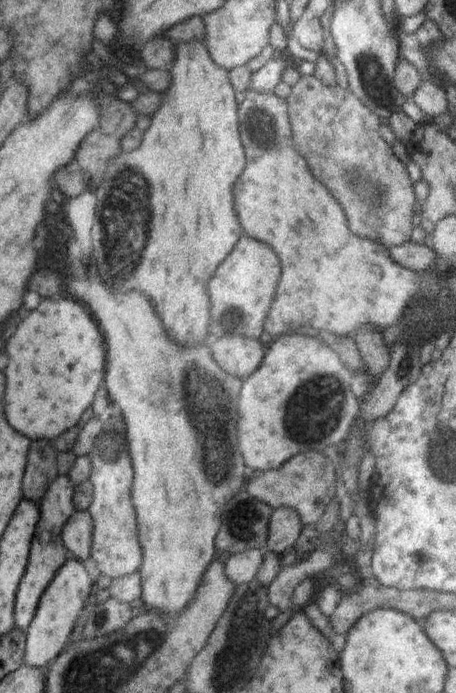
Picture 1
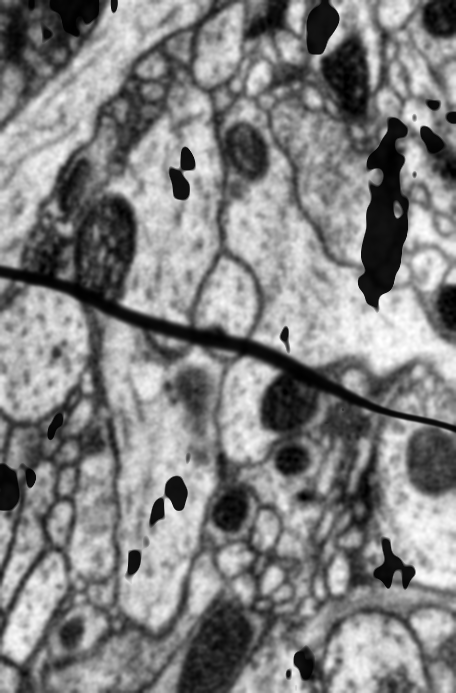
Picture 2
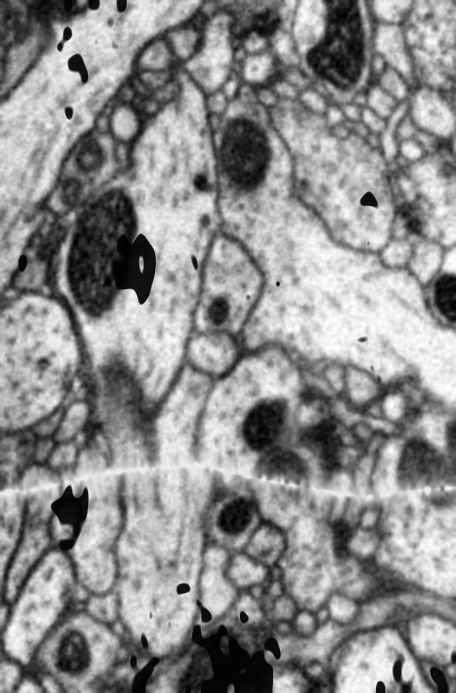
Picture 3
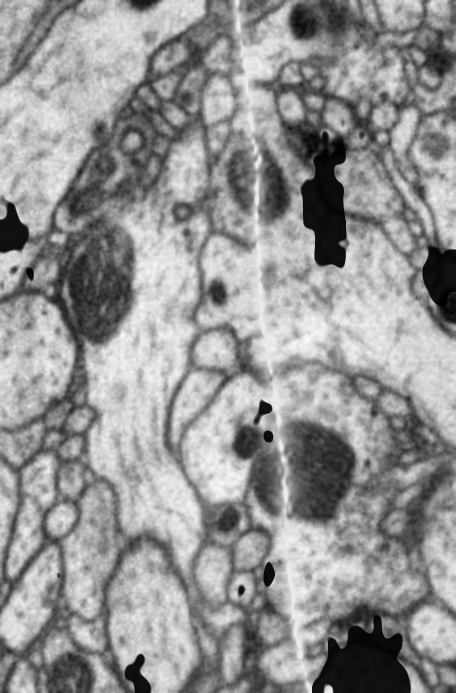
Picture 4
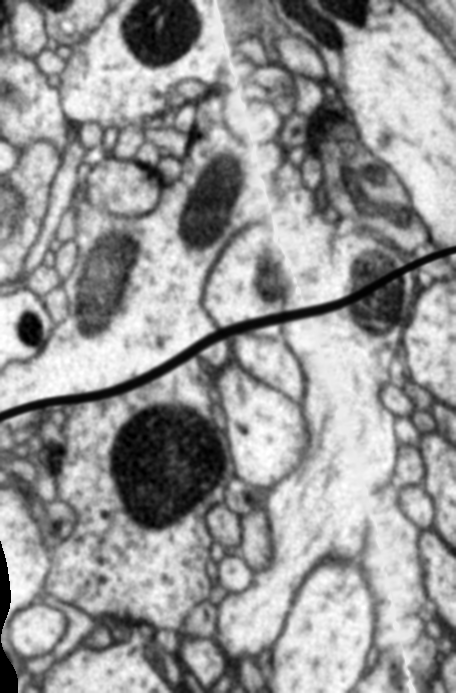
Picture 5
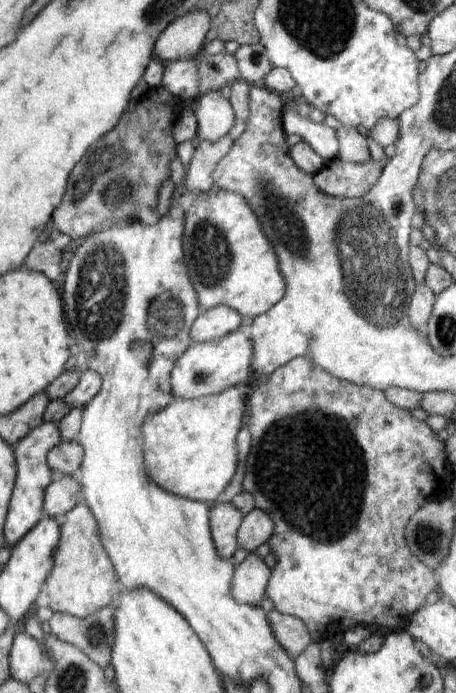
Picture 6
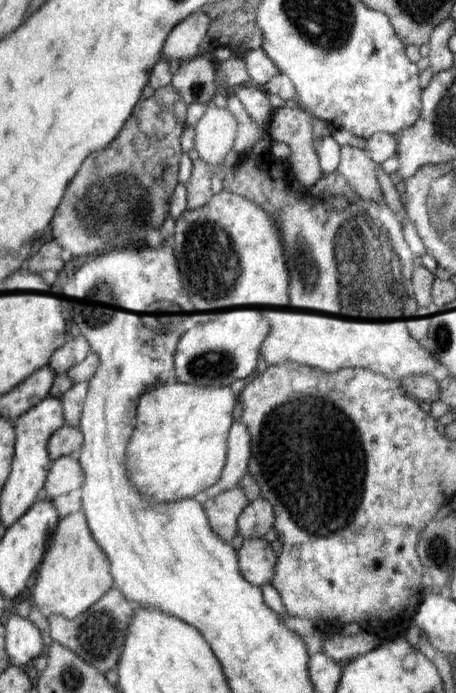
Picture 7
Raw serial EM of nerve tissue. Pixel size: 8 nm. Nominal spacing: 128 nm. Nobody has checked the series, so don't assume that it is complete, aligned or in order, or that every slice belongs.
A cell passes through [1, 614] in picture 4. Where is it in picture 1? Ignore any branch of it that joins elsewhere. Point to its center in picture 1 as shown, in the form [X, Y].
[53, 627]

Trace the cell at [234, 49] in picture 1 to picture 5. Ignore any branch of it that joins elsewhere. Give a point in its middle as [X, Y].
[259, 124]

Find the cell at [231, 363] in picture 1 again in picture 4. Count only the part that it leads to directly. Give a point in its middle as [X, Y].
[217, 351]

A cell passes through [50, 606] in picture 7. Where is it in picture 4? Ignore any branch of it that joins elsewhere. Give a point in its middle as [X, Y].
[92, 551]

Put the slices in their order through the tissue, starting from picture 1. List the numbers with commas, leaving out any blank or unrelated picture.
1, 2, 3, 4, 5, 6, 7

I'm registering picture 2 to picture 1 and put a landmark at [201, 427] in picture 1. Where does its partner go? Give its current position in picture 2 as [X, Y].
[187, 418]

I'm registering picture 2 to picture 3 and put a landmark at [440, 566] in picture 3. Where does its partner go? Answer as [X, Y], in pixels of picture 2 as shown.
[437, 555]

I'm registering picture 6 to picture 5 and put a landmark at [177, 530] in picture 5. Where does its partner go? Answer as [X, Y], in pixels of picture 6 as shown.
[300, 538]

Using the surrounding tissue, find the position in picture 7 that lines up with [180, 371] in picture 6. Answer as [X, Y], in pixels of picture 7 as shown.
[180, 364]

